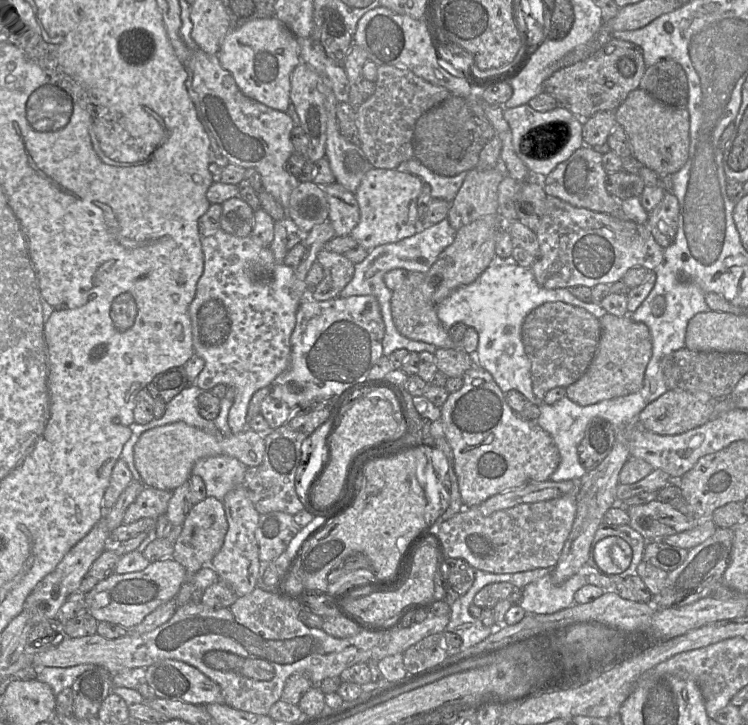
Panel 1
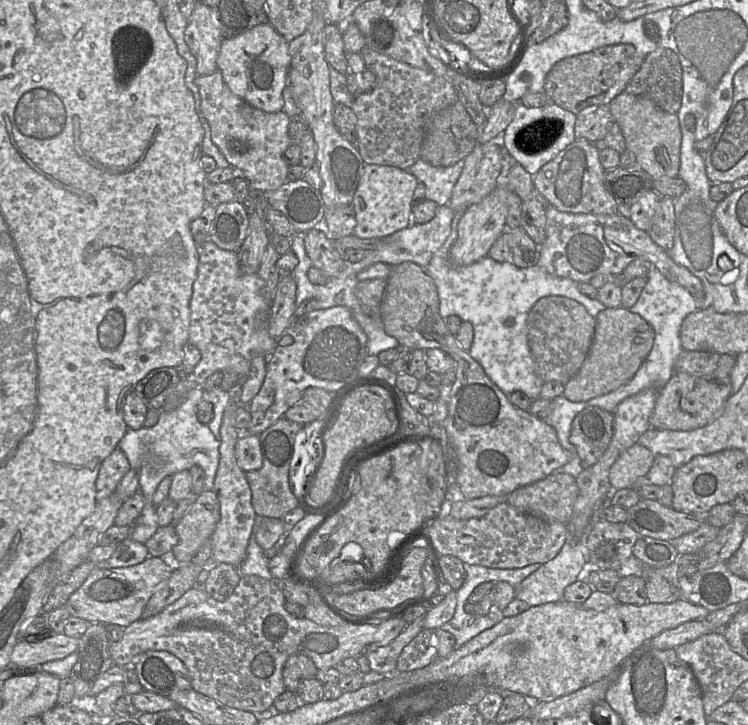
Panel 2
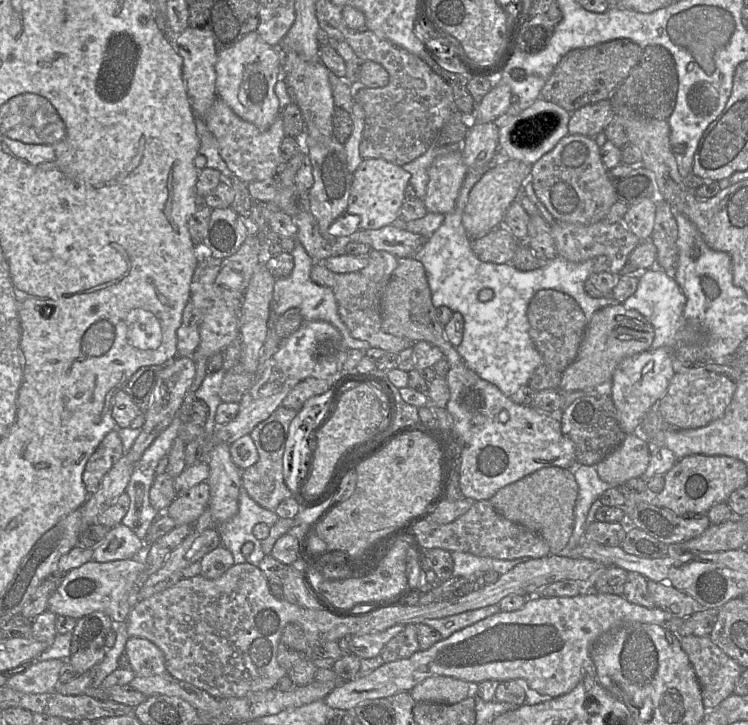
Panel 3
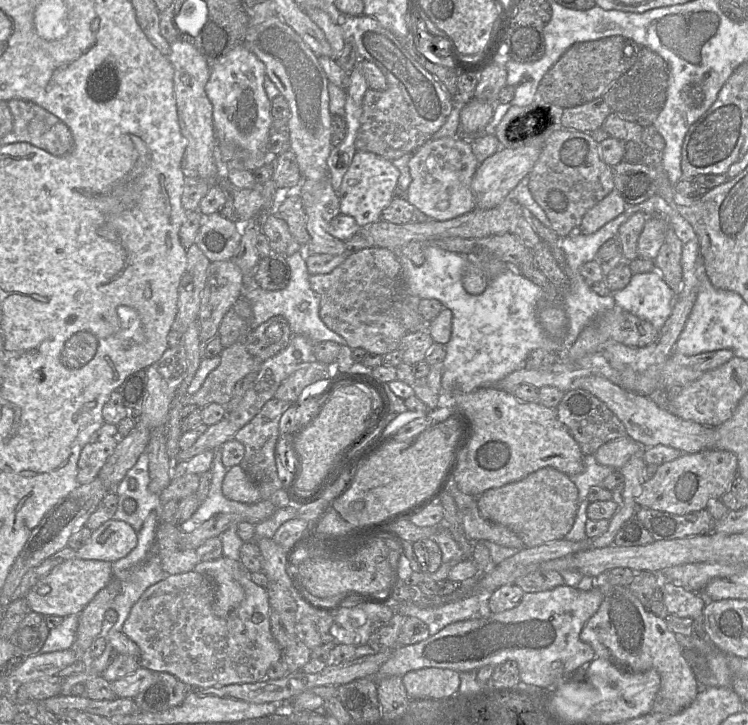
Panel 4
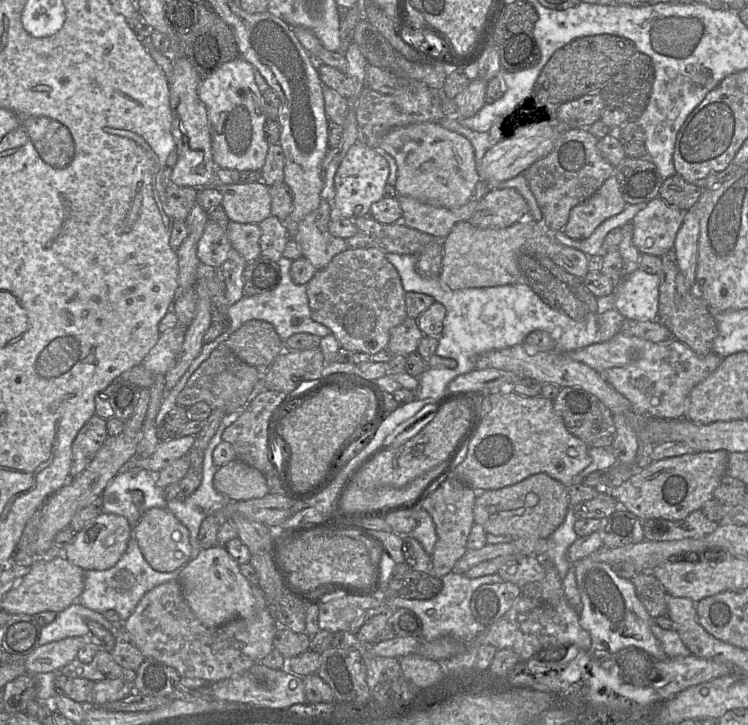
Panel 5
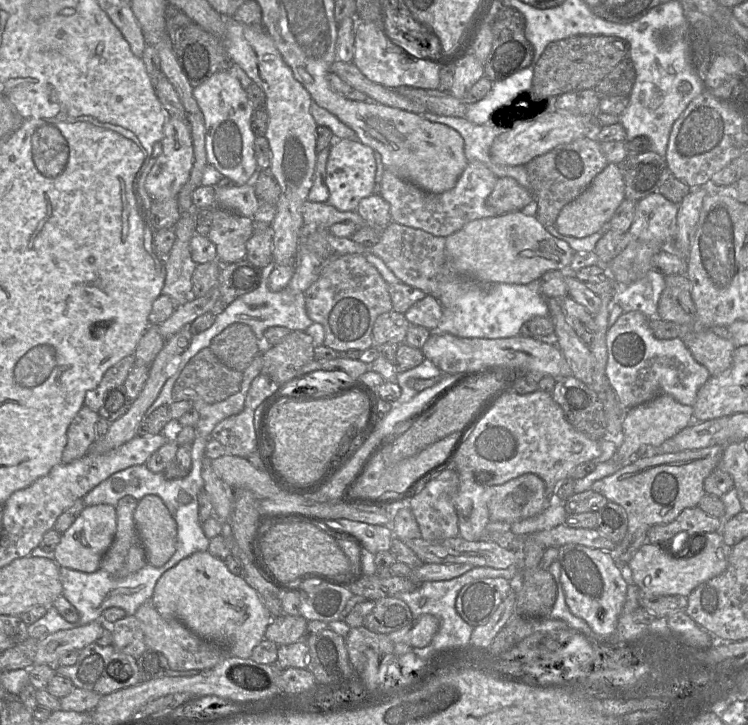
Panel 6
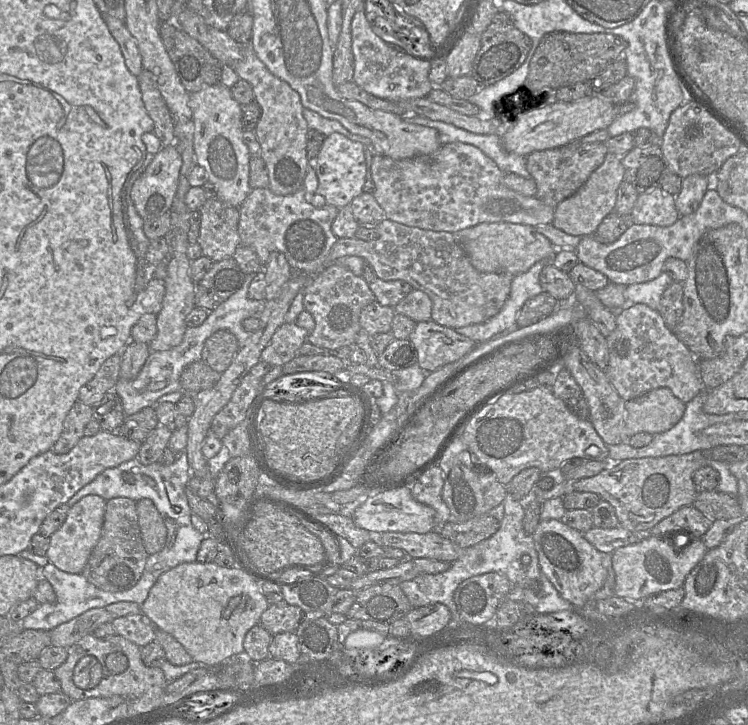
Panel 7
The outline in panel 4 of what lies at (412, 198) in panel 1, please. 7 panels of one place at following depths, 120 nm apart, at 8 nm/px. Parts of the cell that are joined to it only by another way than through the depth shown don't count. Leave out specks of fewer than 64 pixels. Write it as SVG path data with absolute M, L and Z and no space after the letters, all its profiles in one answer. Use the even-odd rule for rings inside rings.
M356 151L337 191L340 213L353 217L360 228L380 221L382 211L394 199L399 176L392 161L371 152Z

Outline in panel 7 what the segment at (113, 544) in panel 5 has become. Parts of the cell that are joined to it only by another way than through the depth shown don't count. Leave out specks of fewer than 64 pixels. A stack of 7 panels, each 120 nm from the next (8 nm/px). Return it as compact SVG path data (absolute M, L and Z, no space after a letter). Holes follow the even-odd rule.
M87 495L76 502L69 510L62 526L50 537L46 556L58 569L81 574L90 554L97 544L104 521L106 500L98 495Z

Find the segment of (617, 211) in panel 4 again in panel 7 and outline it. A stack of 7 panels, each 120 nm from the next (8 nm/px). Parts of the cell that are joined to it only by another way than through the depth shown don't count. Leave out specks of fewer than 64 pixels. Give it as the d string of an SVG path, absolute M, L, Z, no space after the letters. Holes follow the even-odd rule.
M608 152L603 163L571 196L557 204L553 226L574 236L594 236L603 219L614 211L617 191L624 181L625 169L621 157Z

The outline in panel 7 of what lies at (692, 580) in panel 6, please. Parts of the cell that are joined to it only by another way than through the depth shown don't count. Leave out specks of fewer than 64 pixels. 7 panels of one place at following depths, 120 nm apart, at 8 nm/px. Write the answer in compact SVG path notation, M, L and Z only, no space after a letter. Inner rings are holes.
M647 534L639 541L616 549L611 554L615 575L614 595L630 600L641 600L651 594L683 587L688 574L707 552L701 538L676 537L670 542L668 536Z

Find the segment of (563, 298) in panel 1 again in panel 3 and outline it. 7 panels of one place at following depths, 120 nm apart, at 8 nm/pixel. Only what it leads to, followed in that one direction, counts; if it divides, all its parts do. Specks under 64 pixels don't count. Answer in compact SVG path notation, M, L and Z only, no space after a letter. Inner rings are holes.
M468 169L454 210L445 215L442 225L412 257L425 268L434 307L446 306L463 316L463 339L456 349L468 368L510 397L521 386L528 385L535 370L543 364L542 356L528 333L528 308L538 291L553 289L570 295L579 304L588 321L596 311L615 301L611 295L593 298L585 291L585 282L593 274L593 259L575 263L557 255L538 269L520 271L511 263L483 262L474 254L471 249L472 240L462 225L462 216L469 193L485 170ZM483 289L493 291L490 300L479 300L479 292Z

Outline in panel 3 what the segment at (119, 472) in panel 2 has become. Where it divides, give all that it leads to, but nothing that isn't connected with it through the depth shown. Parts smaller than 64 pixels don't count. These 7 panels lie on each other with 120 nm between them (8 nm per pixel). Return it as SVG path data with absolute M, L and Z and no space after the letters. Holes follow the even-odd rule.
M118 430L110 431L85 465L82 480L88 495L94 494L98 490L104 475L124 454Z

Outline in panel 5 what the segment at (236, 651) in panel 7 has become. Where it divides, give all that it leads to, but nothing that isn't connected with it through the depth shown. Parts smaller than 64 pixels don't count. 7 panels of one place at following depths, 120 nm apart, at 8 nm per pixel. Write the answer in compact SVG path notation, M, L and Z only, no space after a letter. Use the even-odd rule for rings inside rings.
M225 546L202 549L179 571L178 581L183 596L195 616L208 627L220 626L235 618L253 617L255 598L251 583L243 576L239 565Z

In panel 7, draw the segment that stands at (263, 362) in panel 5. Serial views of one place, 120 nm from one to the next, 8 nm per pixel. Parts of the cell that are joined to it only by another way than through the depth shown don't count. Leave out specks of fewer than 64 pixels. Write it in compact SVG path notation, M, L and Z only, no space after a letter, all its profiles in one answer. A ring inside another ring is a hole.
M219 330L208 337L203 345L201 360L214 371L224 372L239 351L236 337L227 330Z

